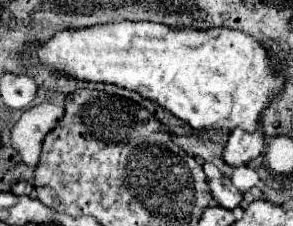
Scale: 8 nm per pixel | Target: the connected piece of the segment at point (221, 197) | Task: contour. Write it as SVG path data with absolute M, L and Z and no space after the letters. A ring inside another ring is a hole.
M228 177L210 179L210 193L212 193L214 201L226 209L234 209L242 201L242 193L232 185L232 181Z

